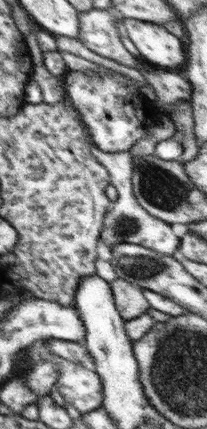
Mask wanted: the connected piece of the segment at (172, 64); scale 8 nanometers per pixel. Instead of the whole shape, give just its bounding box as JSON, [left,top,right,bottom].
[121,18,186,69]

